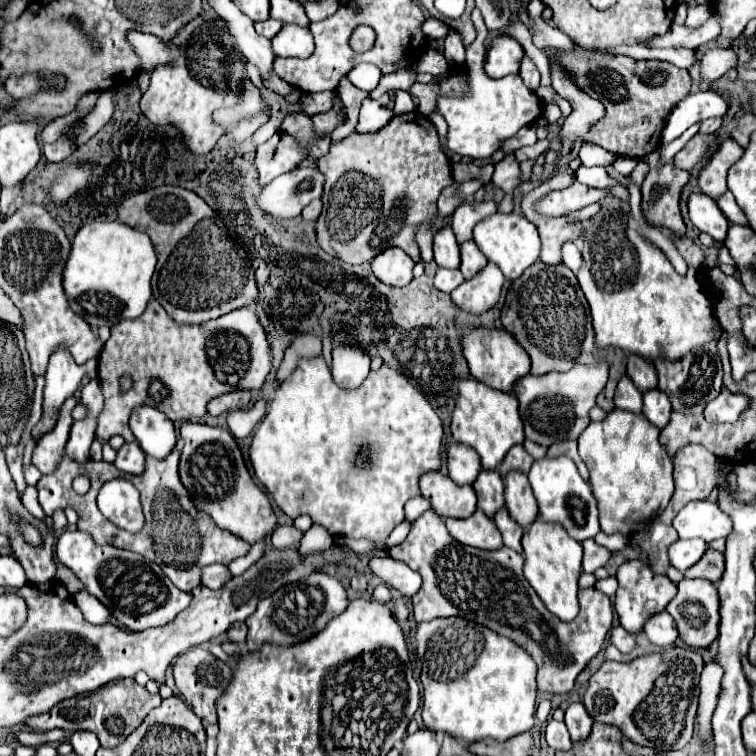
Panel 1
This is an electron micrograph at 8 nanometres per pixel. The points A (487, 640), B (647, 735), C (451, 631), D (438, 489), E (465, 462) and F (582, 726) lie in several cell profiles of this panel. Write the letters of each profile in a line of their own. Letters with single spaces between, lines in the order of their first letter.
A C
B
D
E
F

